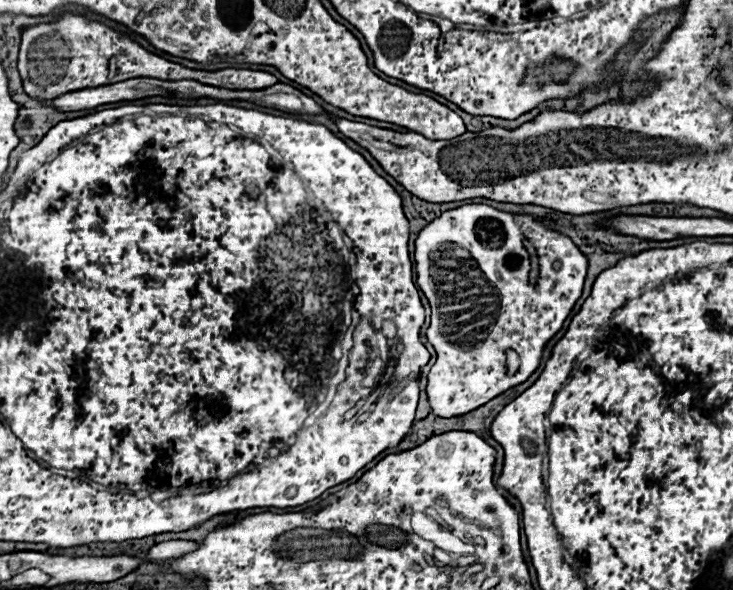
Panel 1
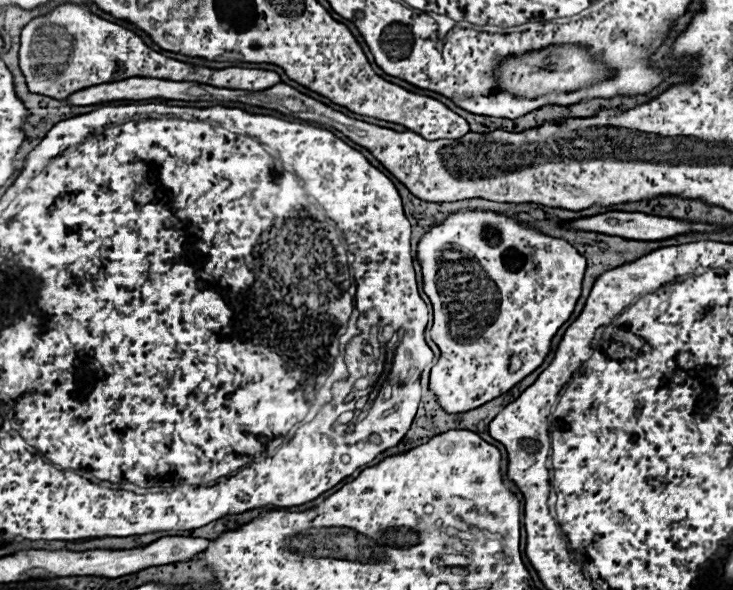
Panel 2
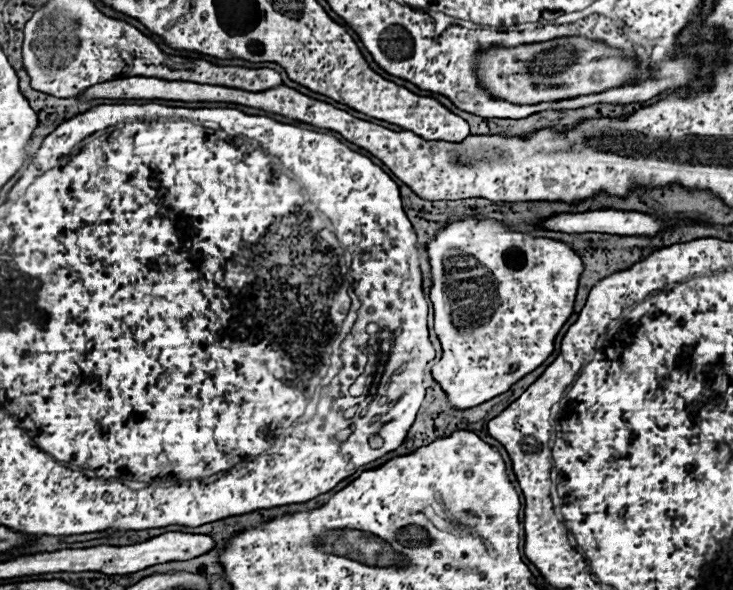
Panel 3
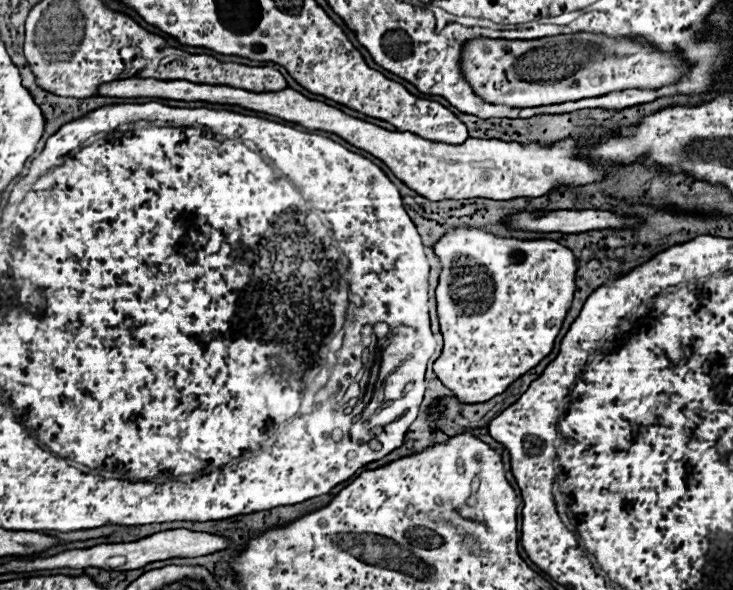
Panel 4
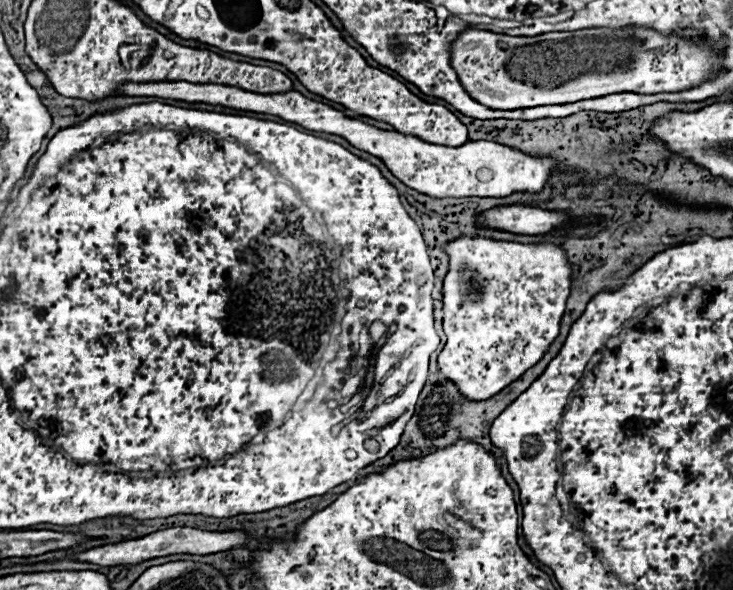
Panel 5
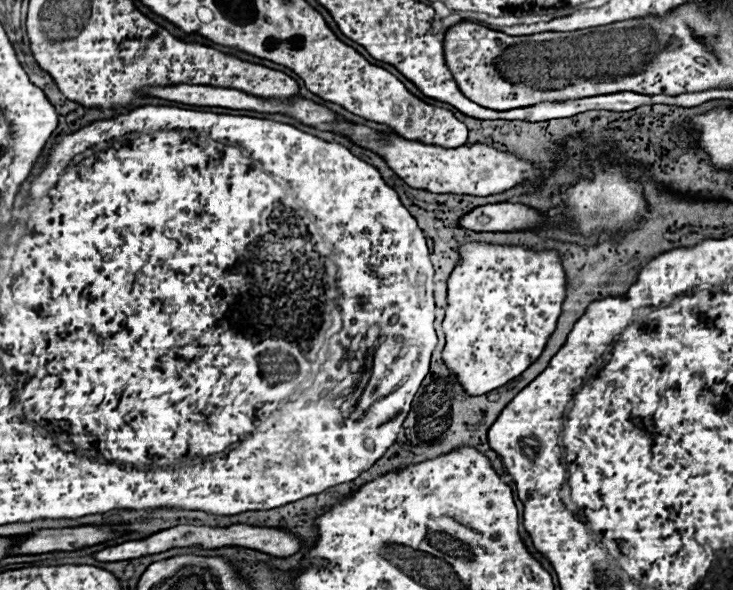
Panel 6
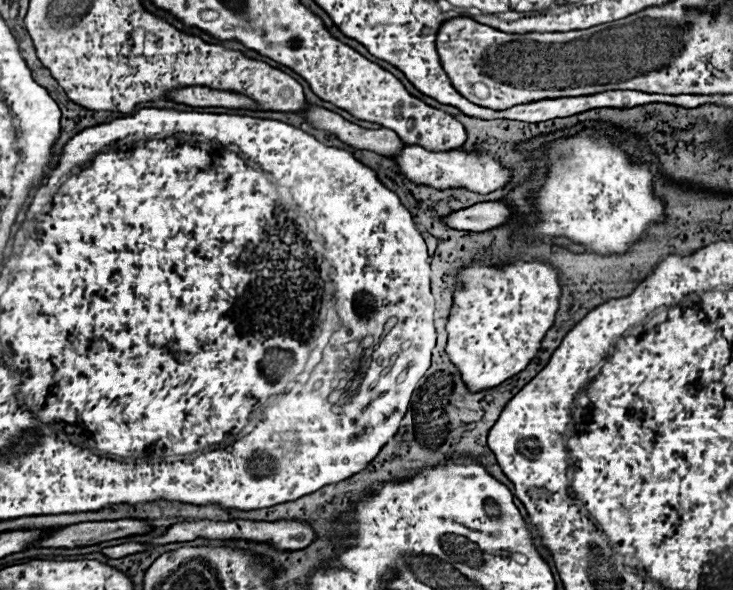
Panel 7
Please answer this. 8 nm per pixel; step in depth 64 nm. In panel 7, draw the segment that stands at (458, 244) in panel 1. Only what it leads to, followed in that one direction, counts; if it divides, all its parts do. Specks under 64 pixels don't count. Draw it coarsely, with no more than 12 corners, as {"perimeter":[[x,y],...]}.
{"perimeter":[[482,258],[458,274],[446,352],[470,390],[538,352],[558,270]]}

